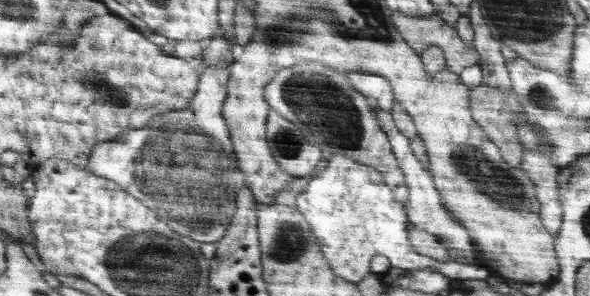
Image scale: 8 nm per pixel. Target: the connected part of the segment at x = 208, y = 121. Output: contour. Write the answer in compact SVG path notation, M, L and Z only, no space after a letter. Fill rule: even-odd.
M207 67L201 75L201 85L193 103L186 109L177 109L155 117L153 123L138 131L129 131L114 141L99 145L91 155L88 169L100 177L117 181L139 197L160 215L173 229L202 243L217 243L233 224L237 211L238 190L246 185L241 165L238 165L236 147L224 116L228 96L229 69Z

